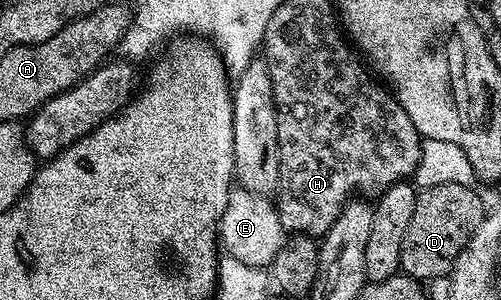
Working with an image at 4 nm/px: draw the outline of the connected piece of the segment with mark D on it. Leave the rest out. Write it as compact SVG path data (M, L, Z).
M440 183L418 193L408 231L402 240L400 269L403 274L417 279L449 274L454 268L454 260L484 216L484 202L474 191L471 186L460 183Z

